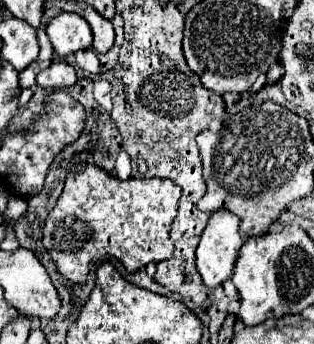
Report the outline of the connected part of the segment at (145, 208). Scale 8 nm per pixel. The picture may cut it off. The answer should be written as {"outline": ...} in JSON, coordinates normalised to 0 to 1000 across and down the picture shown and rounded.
{"outline":[[[277,477],[207,523],[201,558],[143,640],[137,715],[220,820],[264,826],[283,785],[334,744],[366,744],[404,791],[436,791],[475,762],[551,744],[538,669],[570,576],[570,541],[532,517],[379,523],[322,483]]]}

